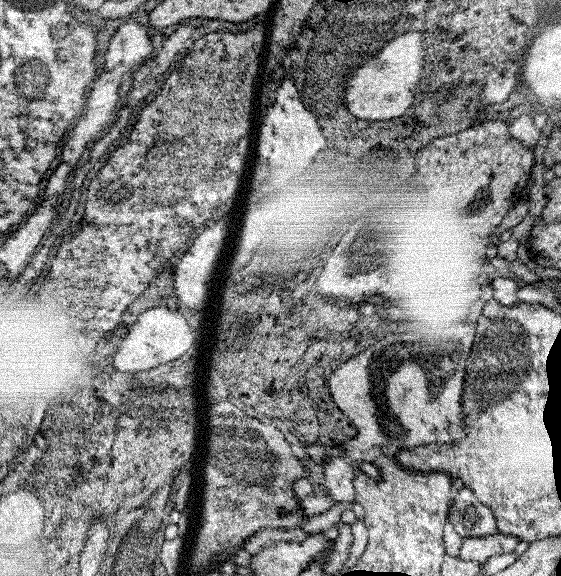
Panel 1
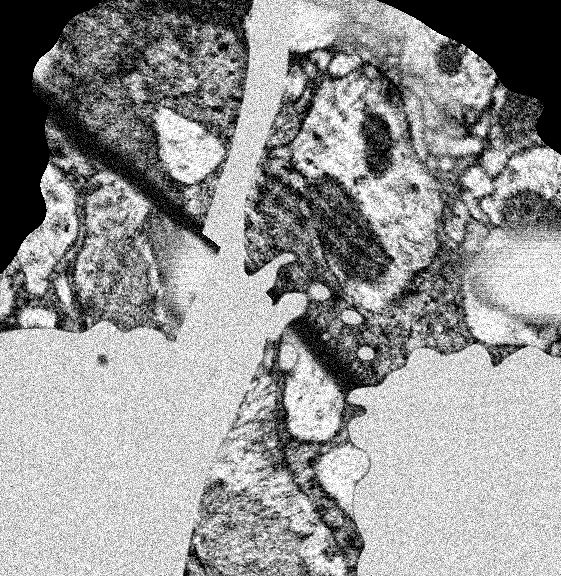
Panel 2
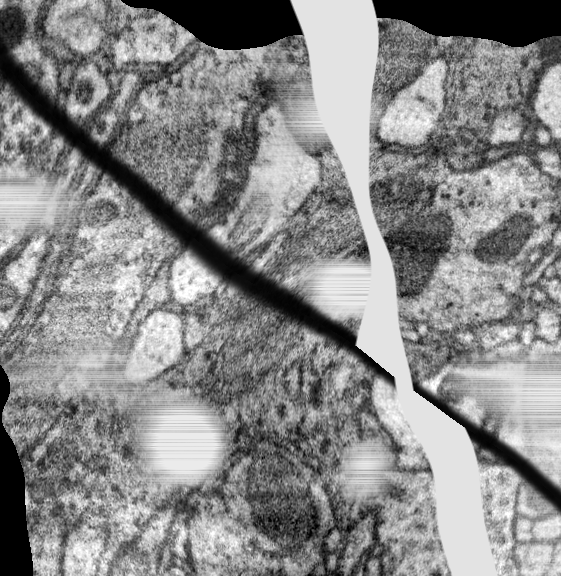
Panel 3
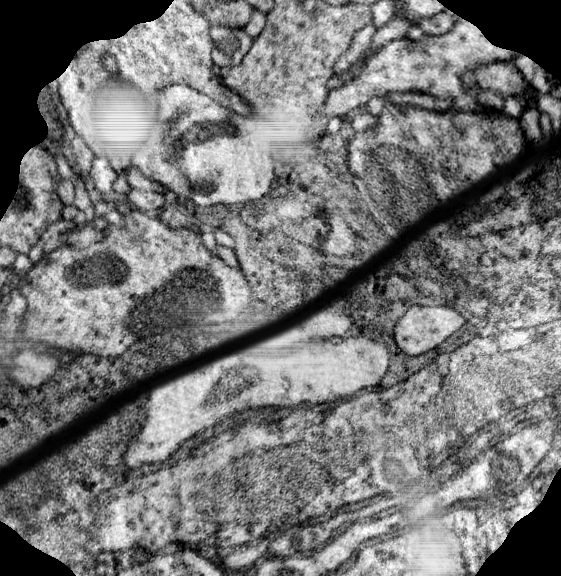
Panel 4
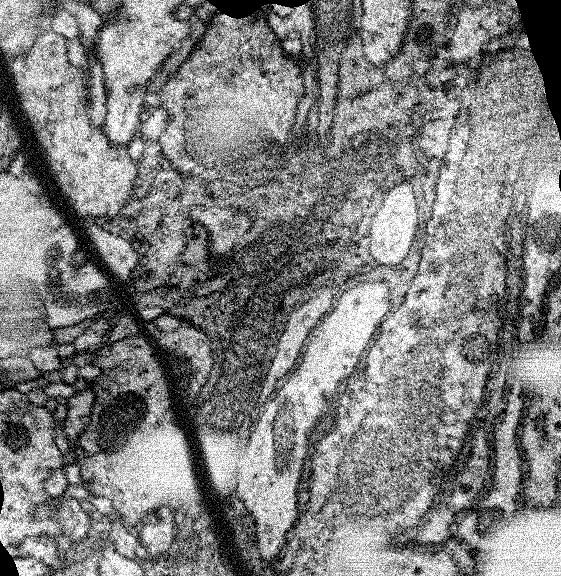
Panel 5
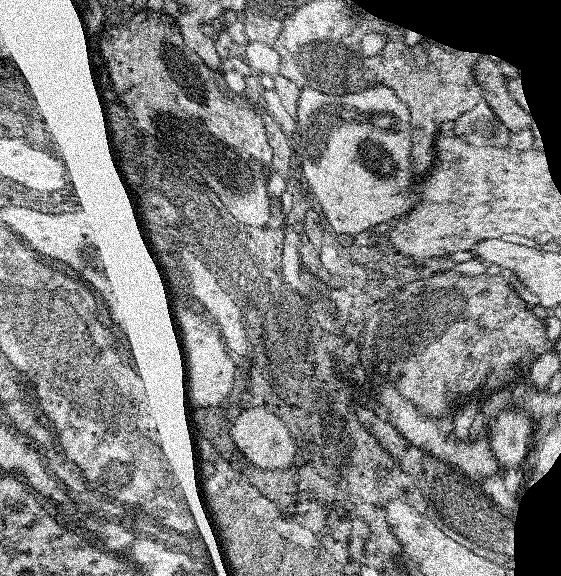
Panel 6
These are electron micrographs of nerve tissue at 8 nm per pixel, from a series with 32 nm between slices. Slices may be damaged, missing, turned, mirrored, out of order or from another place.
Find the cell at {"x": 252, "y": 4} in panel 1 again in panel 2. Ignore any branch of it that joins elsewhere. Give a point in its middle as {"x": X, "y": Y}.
{"x": 52, "y": 226}

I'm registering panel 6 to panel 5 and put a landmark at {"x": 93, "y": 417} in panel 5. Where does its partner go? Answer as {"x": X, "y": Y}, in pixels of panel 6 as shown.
{"x": 190, "y": 50}

